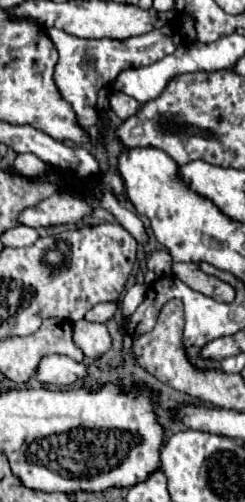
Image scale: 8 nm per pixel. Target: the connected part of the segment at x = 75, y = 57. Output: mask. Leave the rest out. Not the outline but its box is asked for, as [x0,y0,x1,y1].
[48,25,182,129]

